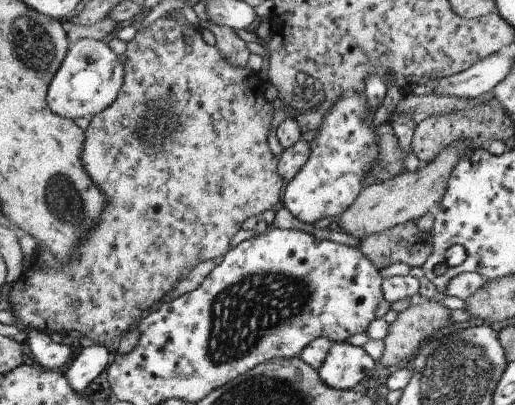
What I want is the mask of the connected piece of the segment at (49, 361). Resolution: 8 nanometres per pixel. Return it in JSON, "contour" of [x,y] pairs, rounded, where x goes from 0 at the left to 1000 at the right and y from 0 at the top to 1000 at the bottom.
{"contour":[[[56,812],[52,825],[58,867],[64,874],[62,896],[85,911],[122,916],[146,884],[134,852],[107,847],[91,822]]]}

